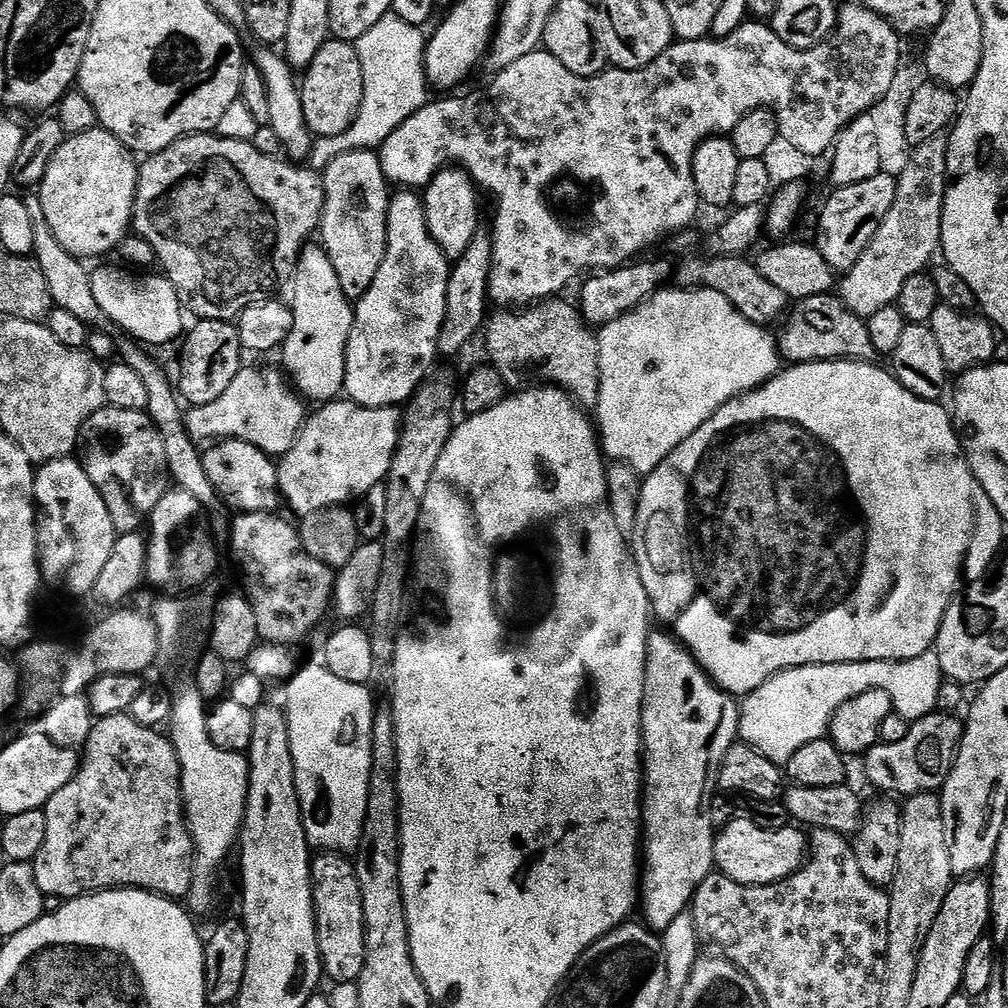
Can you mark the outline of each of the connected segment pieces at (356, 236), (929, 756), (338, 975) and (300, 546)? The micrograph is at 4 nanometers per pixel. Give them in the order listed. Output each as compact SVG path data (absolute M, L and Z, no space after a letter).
M355 149L352 152L338 154L322 172L324 182L324 217L320 219L318 236L324 241L322 246L328 253L334 268L342 282L342 288L350 298L359 298L370 290L378 270L386 258L388 249L388 207L392 201L390 185L382 170L382 162L375 151Z
M942 711L931 712L926 718L915 721L909 727L906 738L902 738L902 742L894 742L893 744L876 744L863 753L864 760L864 776L876 788L881 788L881 793L888 794L893 788L897 792L895 795L900 798L909 796L917 796L923 792L939 793L945 782L948 781L948 775L952 769L952 764L956 761L956 751L960 748L960 740L964 737L964 724L956 721L955 715Z
M321 851L312 861L312 897L316 915L316 933L320 951L320 967L323 975L332 979L333 985L355 984L362 974L366 958L366 926L362 910L362 886L358 886L358 874L355 863L347 855L339 852Z
M245 512L237 515L232 521L230 529L230 541L232 540L232 552L236 555L236 564L240 567L240 572L244 575L244 588L250 606L254 610L254 619L258 621L258 634L261 641L269 644L286 644L289 646L296 646L299 640L304 640L320 623L324 620L324 612L331 613L333 611L333 592L335 590L337 573L329 566L329 564L322 563L318 558L314 558L306 550L306 546L300 537L300 529L294 523L291 524L288 520L283 520L283 515L274 512Z

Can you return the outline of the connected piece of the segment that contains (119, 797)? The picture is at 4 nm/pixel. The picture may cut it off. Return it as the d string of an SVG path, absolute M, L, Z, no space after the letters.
M127 714L122 716L101 716L93 723L90 738L82 749L80 768L54 798L44 805L46 814L46 842L42 842L42 850L38 850L32 864L34 878L38 878L38 890L42 890L45 898L57 896L57 901L67 902L78 896L86 896L93 892L103 892L114 888L140 888L143 892L155 892L157 896L166 896L169 900L183 901L188 895L190 886L196 877L196 844L188 829L188 821L184 818L184 795L180 785L180 763L176 747L163 731L138 726L134 718Z

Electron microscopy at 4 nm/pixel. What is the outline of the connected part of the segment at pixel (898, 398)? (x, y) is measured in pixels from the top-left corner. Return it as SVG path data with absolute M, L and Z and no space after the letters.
M823 360L817 364L794 364L785 367L777 372L772 379L760 385L759 388L744 392L740 396L735 396L730 402L723 404L707 422L702 426L698 426L698 430L694 430L694 434L690 434L690 438L686 438L686 442L682 442L682 446L678 446L678 450L671 452L653 472L649 472L643 477L640 485L638 514L636 516L634 555L636 565L640 568L640 577L646 586L646 594L652 603L655 619L659 623L660 620L664 623L661 625L670 626L676 639L692 653L692 656L703 666L704 673L723 692L728 692L737 698L743 698L752 692L757 692L771 676L777 676L778 673L785 672L787 668L801 668L811 664L909 660L933 651L938 638L938 630L942 626L942 618L946 614L948 607L952 605L953 600L957 599L962 586L974 580L984 579L993 567L994 561L1001 555L999 552L1000 547L1004 544L1006 522L1000 517L994 502L990 502L990 494L986 494L986 490L982 490L978 478L968 465L964 446L960 442L960 433L956 431L953 413L949 409L947 412L943 408L945 406L943 403L918 398L913 392L903 388L899 380L887 367L884 368L879 368L876 362L865 362L863 360Z

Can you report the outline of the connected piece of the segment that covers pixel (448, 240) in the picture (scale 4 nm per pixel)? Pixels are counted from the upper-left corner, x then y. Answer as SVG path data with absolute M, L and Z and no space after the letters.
M459 166L443 168L426 186L422 199L428 218L428 229L441 250L448 256L449 261L460 260L462 254L466 254L466 250L470 250L470 242L474 242L474 238L481 235L479 198L481 199L476 183Z

